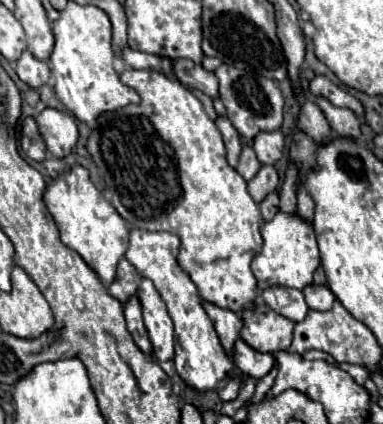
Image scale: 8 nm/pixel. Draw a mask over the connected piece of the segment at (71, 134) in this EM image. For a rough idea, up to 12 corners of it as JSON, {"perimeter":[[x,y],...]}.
{"perimeter":[[47,108],[37,120],[55,158],[73,152],[79,130],[69,114]]}

